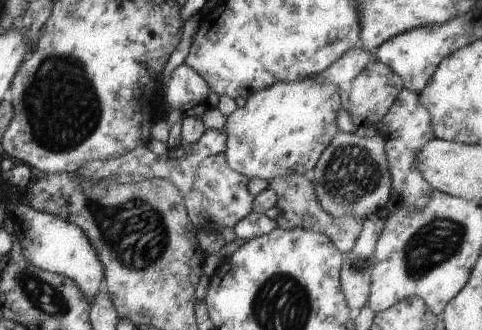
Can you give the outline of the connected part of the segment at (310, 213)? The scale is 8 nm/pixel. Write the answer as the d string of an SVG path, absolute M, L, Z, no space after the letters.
M289 174L272 179L268 182L268 188L278 195L276 207L278 209L279 227L283 229L307 228L314 232L330 236L330 239L343 251L350 252L354 249L354 243L357 242L362 233L363 218L347 214L341 217L332 216L323 209L313 181L305 179L303 174Z

